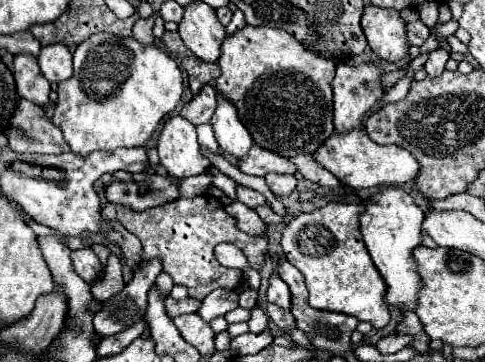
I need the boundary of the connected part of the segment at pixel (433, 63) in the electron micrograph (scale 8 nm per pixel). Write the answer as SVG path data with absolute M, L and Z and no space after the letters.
M436 49L436 51L432 51L432 53L428 55L426 65L424 65L426 73L428 73L430 77L438 77L438 75L444 71L448 59L450 59L450 55L448 55L444 49Z

